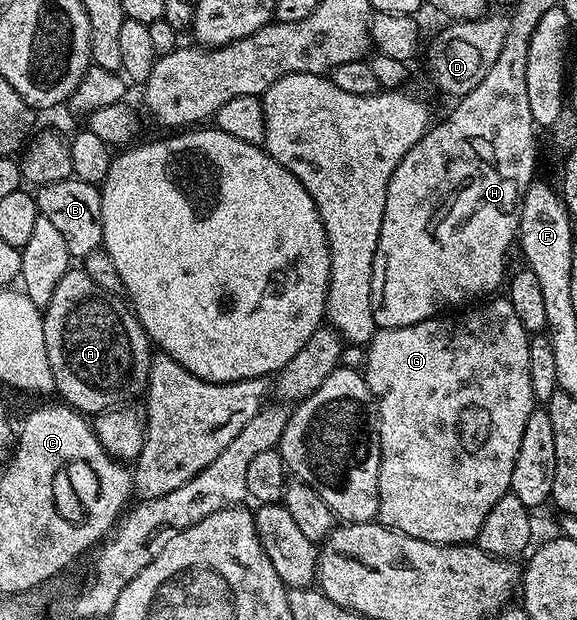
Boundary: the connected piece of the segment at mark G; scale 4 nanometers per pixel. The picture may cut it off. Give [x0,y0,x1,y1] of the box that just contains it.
[363,298,535,544]

